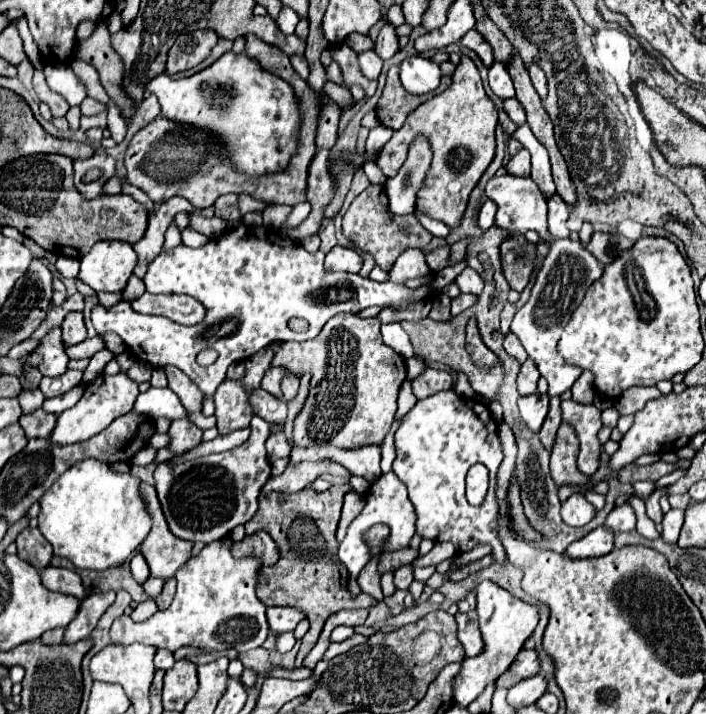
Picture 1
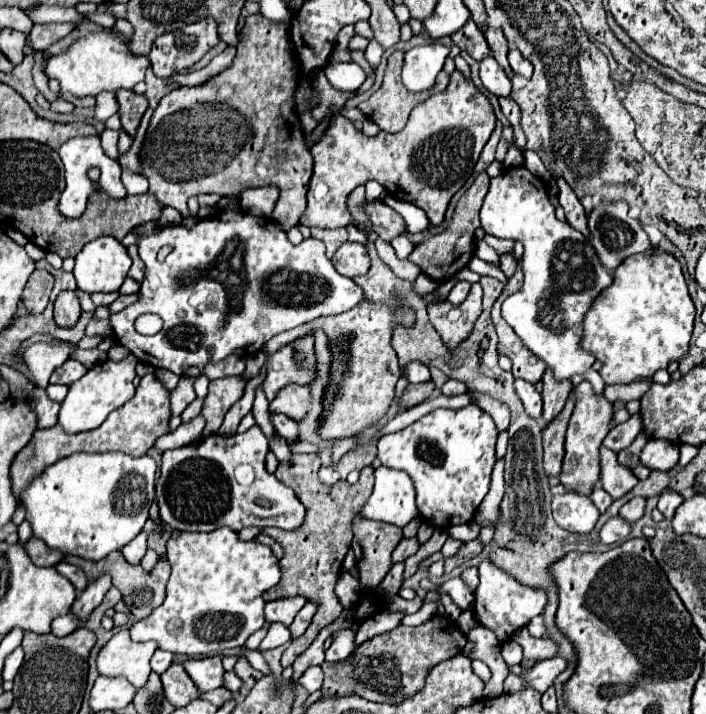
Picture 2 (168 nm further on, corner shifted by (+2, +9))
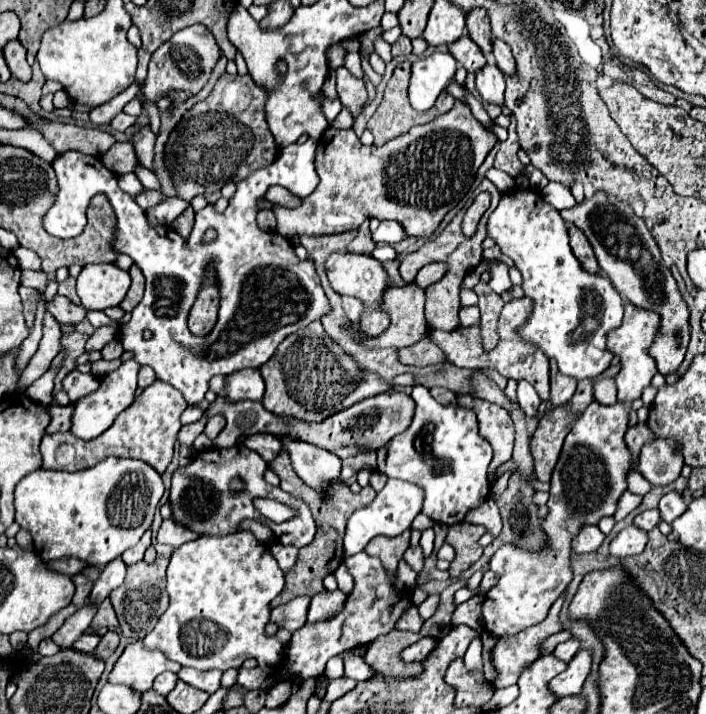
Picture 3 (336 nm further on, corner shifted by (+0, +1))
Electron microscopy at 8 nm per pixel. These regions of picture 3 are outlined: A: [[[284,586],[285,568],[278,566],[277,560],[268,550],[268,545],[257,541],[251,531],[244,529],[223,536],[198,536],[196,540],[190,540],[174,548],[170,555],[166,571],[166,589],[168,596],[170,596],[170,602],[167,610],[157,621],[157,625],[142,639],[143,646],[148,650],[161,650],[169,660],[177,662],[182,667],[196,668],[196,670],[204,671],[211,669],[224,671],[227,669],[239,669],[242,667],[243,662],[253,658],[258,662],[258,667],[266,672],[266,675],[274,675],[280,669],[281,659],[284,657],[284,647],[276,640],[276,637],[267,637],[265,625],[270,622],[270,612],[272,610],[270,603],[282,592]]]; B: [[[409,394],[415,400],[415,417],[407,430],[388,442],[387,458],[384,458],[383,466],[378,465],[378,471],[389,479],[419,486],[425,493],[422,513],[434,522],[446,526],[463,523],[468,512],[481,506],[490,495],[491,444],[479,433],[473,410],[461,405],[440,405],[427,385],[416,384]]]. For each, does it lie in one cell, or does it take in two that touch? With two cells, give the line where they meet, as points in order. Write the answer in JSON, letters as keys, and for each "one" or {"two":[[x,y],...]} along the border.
{"A":"one","B":"one"}

